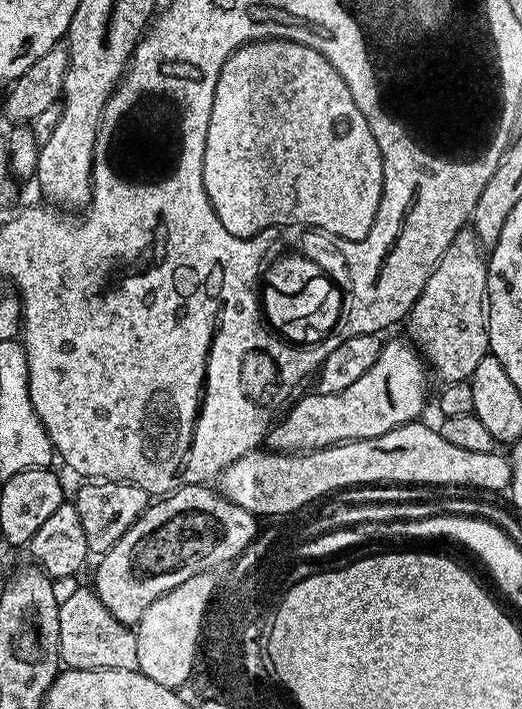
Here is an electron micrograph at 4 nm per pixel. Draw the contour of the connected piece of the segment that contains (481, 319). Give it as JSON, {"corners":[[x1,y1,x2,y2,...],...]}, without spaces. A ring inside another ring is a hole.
{"corners":[[465,226,455,236,450,246,439,259,434,273,430,274,422,294,415,300,414,306,408,312,407,337,421,352,423,359,429,364,433,375,441,379,444,384,453,384,458,381,469,381,482,358,489,355,489,328,487,318,488,292,488,264,484,249,471,227]]}

